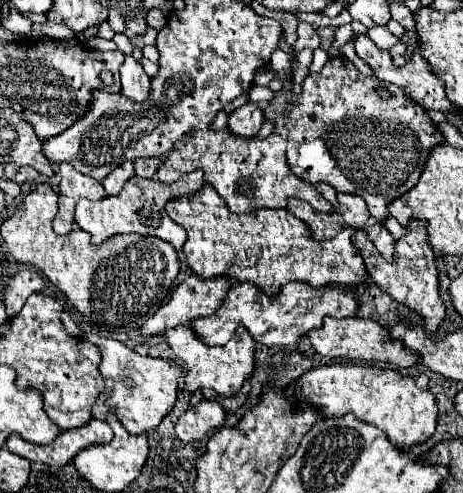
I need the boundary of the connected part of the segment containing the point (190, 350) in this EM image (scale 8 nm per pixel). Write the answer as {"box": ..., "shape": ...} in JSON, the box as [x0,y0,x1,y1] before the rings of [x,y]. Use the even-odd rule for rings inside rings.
{"box":[163,325,255,397],"shape":[[[181,325],[181,327],[169,329],[169,331],[165,331],[163,337],[167,339],[167,343],[175,351],[175,355],[187,365],[185,389],[189,393],[193,393],[197,389],[203,389],[203,387],[211,387],[219,395],[231,397],[241,389],[245,379],[253,371],[253,365],[255,365],[255,341],[253,341],[253,337],[249,335],[249,331],[243,325],[237,327],[235,335],[231,337],[231,341],[227,345],[217,345],[217,347],[205,345],[197,337],[197,333],[191,329],[191,325]]]}

